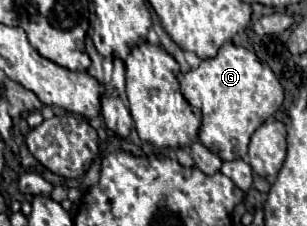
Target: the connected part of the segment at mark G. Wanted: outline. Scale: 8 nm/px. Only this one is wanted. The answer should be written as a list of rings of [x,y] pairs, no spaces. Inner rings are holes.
[[[233,44],[221,46],[215,58],[203,60],[199,68],[189,70],[181,80],[181,94],[201,110],[199,142],[221,160],[243,158],[251,134],[283,104],[283,86],[273,70],[259,62],[253,52]]]

